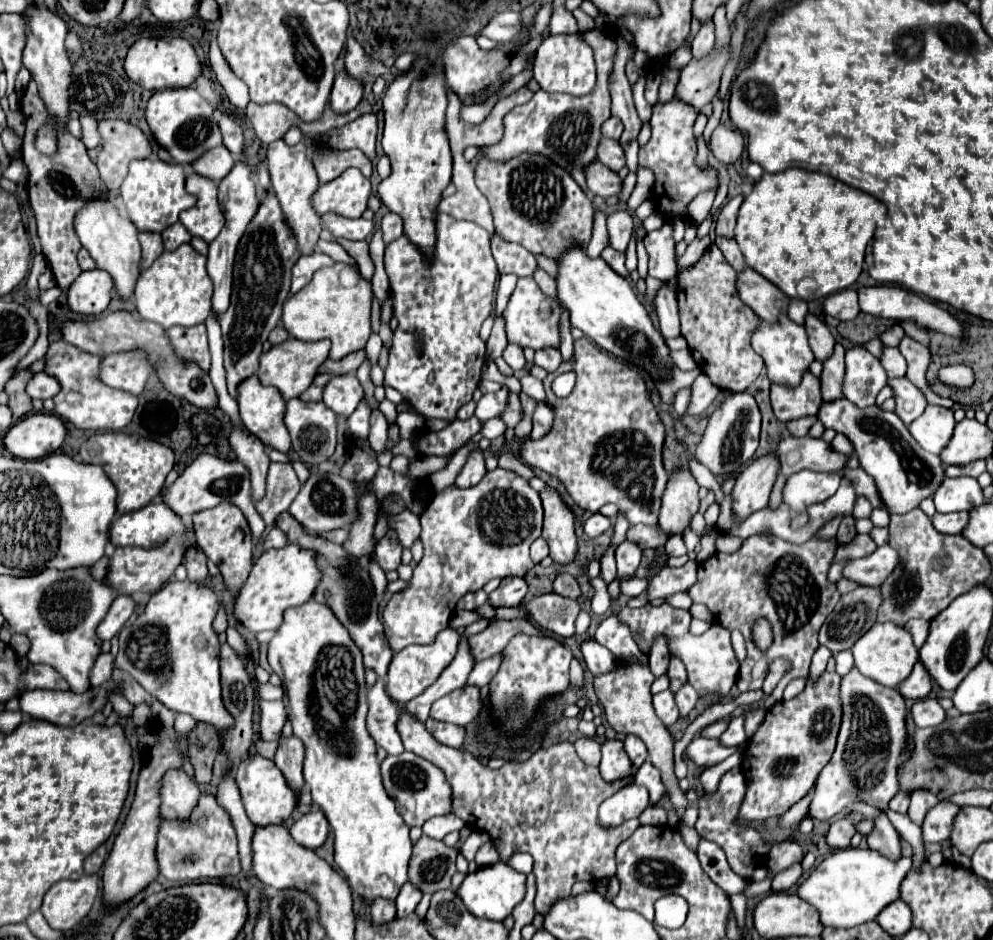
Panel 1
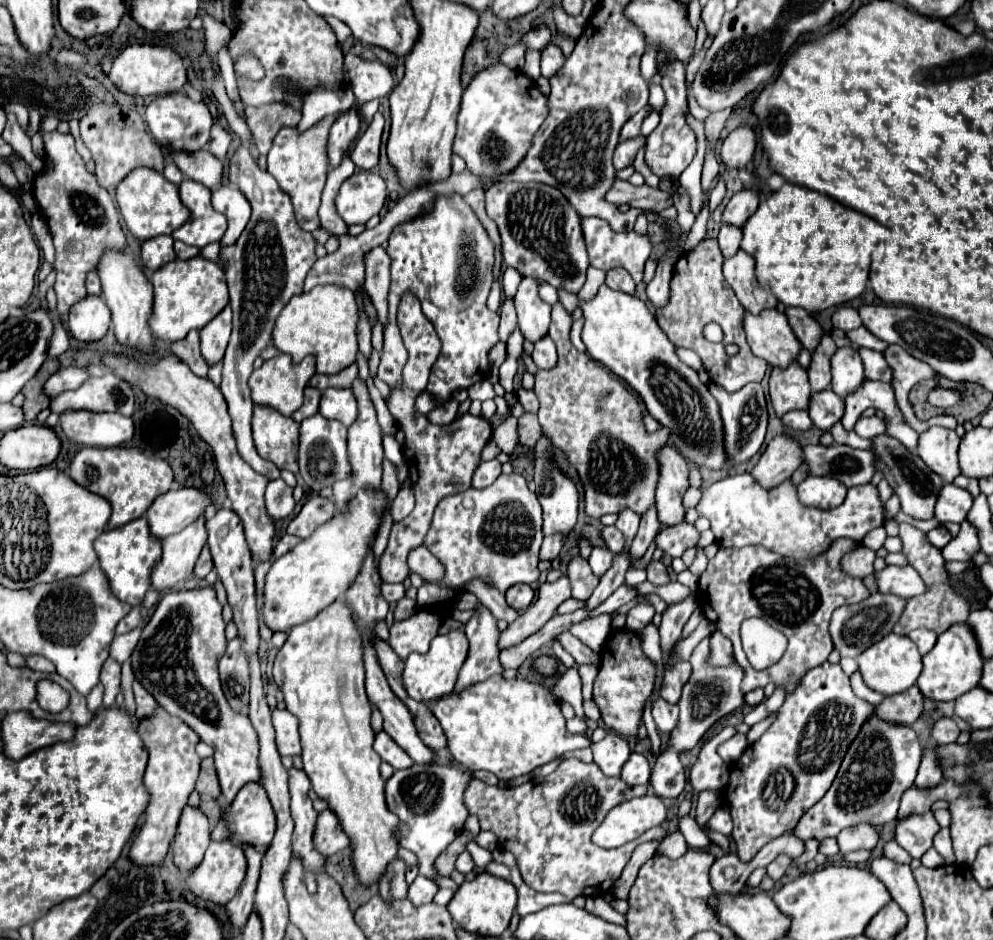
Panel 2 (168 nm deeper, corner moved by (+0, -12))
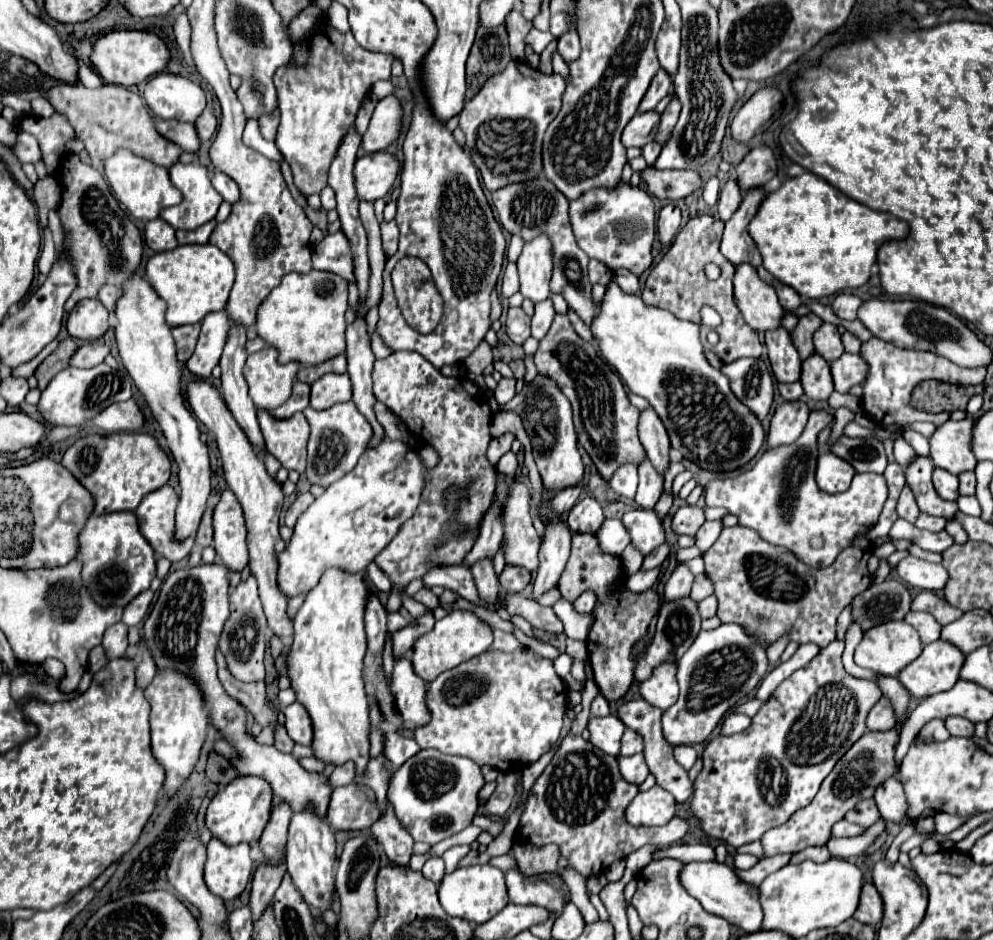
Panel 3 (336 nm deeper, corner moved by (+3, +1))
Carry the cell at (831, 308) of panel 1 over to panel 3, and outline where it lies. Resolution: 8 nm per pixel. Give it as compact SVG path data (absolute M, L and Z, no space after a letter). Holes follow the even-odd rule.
M842 292L842 294L838 294L838 296L834 298L832 310L834 310L834 314L836 314L840 320L856 320L856 312L858 312L860 304L862 304L862 300L860 300L858 296Z

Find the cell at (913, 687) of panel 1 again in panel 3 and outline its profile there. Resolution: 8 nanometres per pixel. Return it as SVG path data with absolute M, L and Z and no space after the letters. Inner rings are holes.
M882 696L868 712L866 726L872 732L884 732L884 730L892 730L894 724L896 724L896 718L894 718L894 710L890 710L890 700Z

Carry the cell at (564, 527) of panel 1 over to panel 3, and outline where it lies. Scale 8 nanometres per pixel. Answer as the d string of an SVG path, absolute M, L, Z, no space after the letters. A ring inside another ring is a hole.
M536 374L530 384L524 382L522 390L506 404L506 410L512 410L522 418L524 430L532 440L540 476L548 488L560 490L562 486L570 486L570 482L582 482L584 464L578 452L578 438L572 424L572 406L552 378Z

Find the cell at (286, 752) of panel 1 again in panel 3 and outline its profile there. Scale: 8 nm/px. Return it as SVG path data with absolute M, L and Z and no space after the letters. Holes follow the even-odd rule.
M310 810L292 816L288 828L288 846L286 846L286 860L288 860L288 874L296 890L302 894L304 902L326 910L334 902L334 864L336 864L336 840L334 832L326 824L326 820L314 816Z

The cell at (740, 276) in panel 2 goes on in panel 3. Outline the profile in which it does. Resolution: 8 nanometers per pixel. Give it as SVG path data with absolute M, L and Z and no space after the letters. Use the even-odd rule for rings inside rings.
M754 186L754 188L746 190L744 198L742 198L742 204L732 214L732 218L726 222L720 250L726 258L730 258L730 262L734 266L738 266L742 262L748 262L748 264L758 268L762 264L760 250L758 250L756 242L752 240L752 236L748 234L748 224L756 216L764 196L766 196L764 186Z

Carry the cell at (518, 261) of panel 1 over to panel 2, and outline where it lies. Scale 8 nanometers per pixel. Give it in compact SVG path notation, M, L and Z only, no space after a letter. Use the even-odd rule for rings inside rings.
M537 279L539 281L539 297L541 299L545 299L549 305L553 305L555 301L557 301L557 289L555 287L551 287L547 281L543 281L543 279Z

